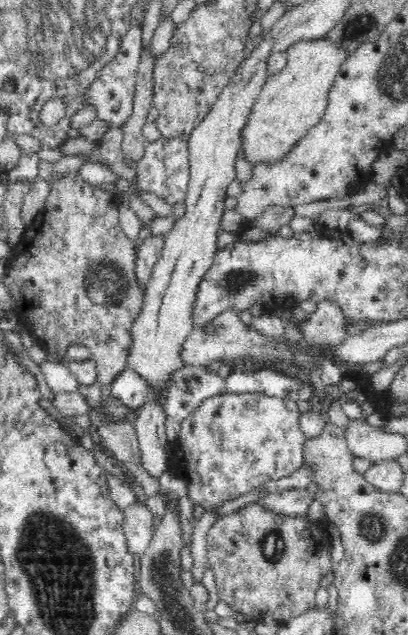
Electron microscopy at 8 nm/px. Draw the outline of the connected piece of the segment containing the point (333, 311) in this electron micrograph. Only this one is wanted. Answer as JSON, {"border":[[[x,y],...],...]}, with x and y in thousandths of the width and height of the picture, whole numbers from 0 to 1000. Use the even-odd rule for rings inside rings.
{"border":[[[809,474],[784,476],[775,490],[765,490],[745,506],[735,506],[738,537],[750,535],[765,543],[828,543],[848,531],[850,513],[853,507],[836,496],[833,483]]]}

